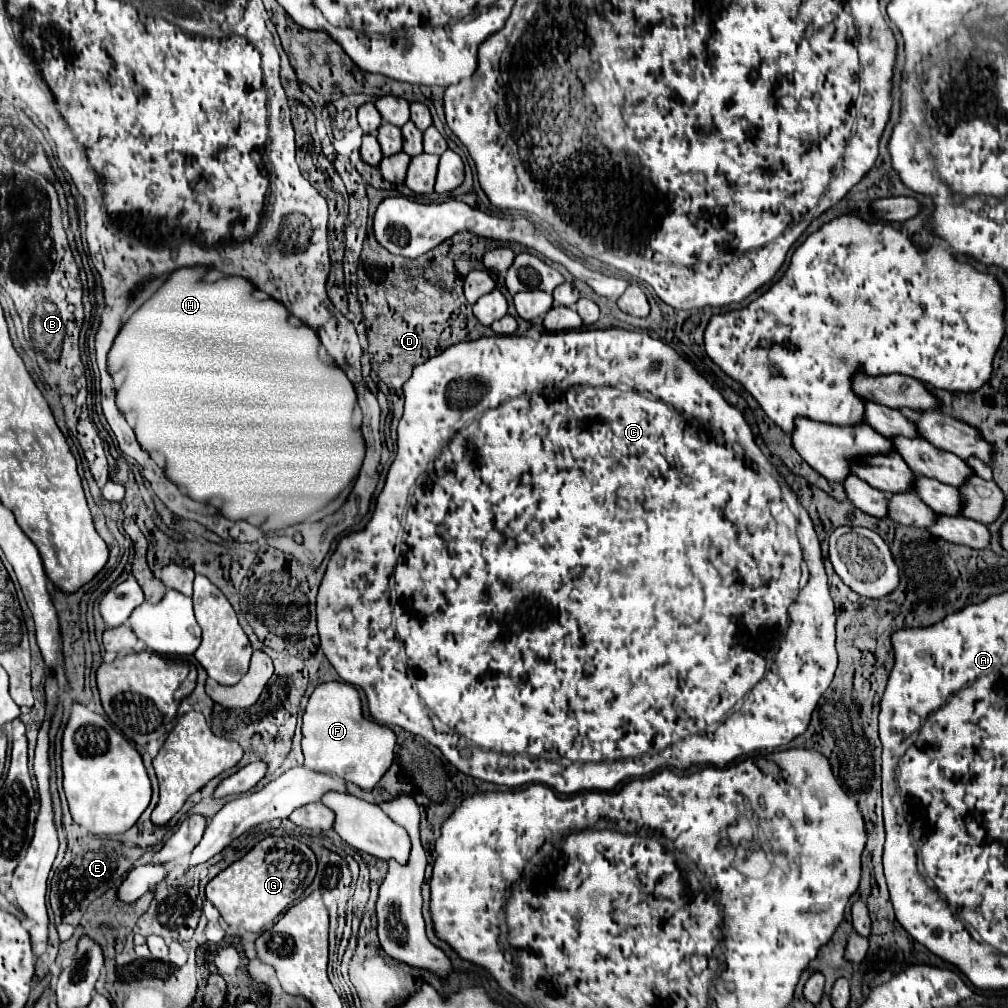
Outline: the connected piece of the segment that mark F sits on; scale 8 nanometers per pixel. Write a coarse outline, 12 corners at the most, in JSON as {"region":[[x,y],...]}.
{"region":[[321,683],[303,713],[305,767],[373,789],[395,733],[363,719],[349,683]]}

